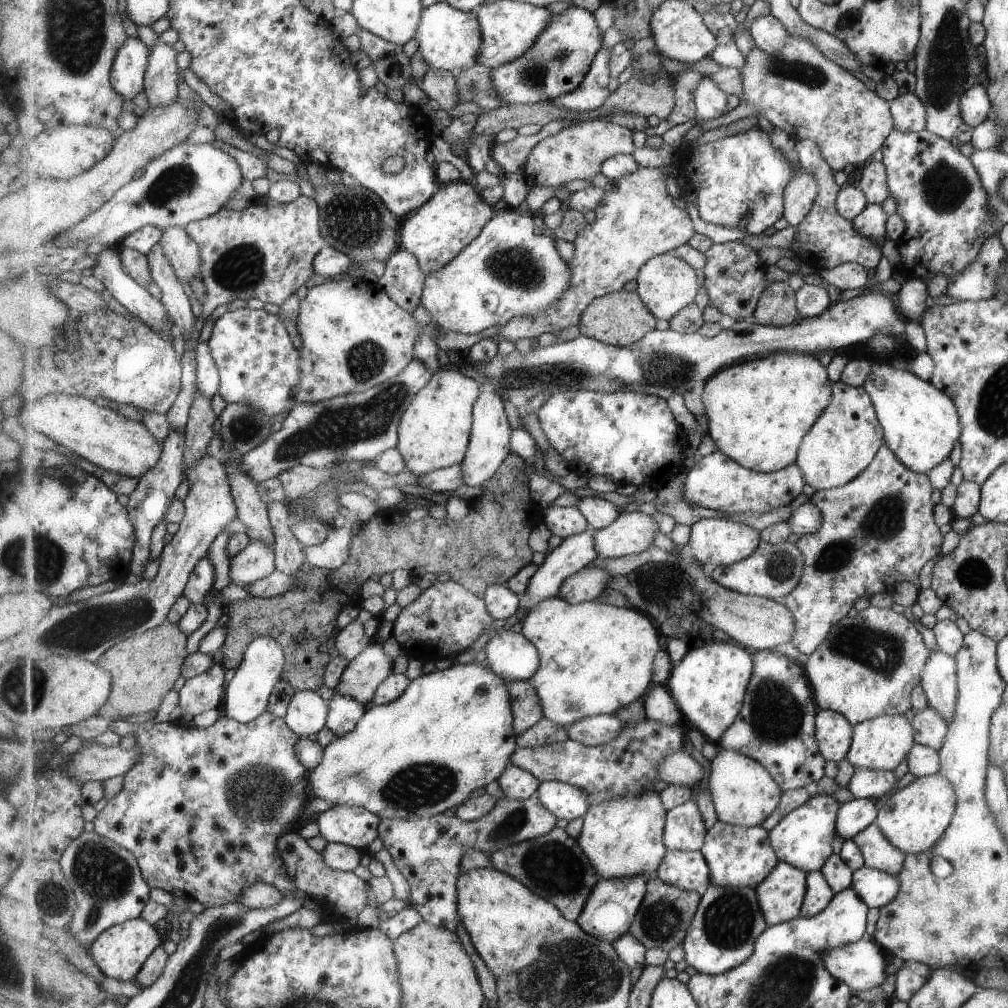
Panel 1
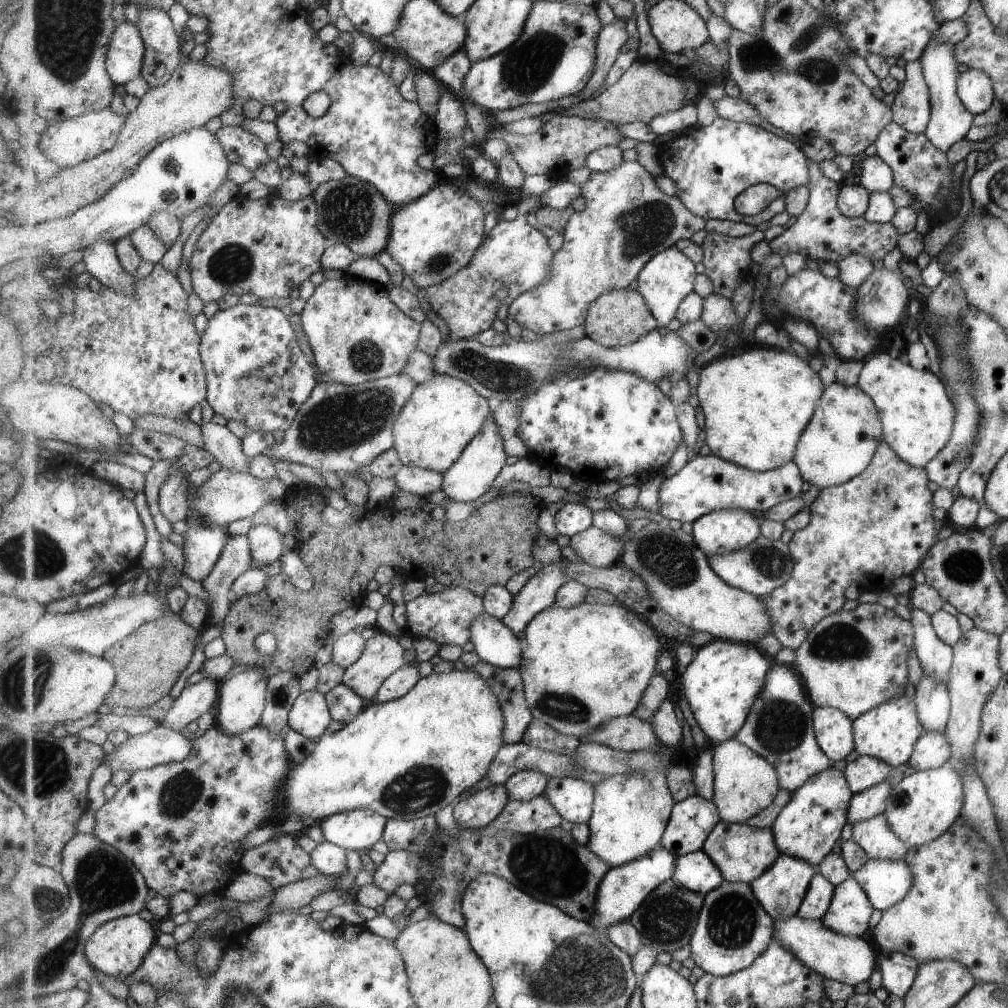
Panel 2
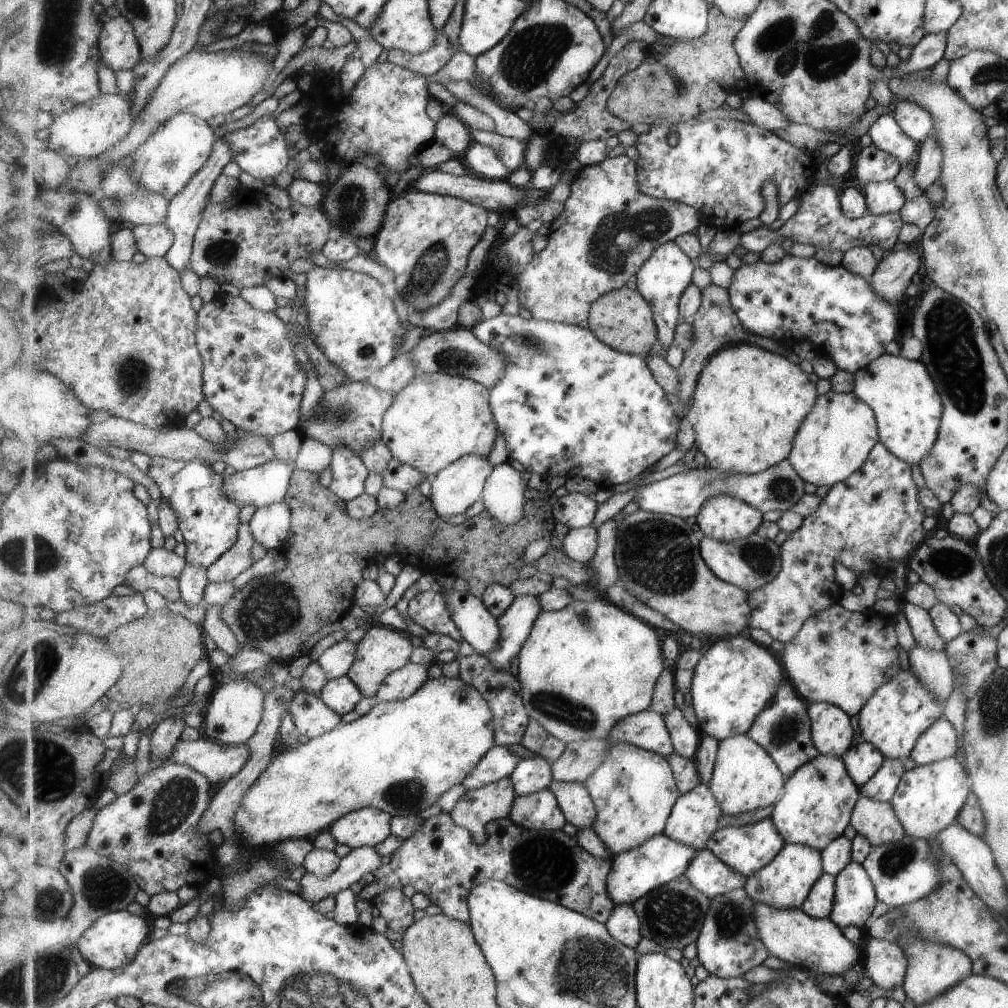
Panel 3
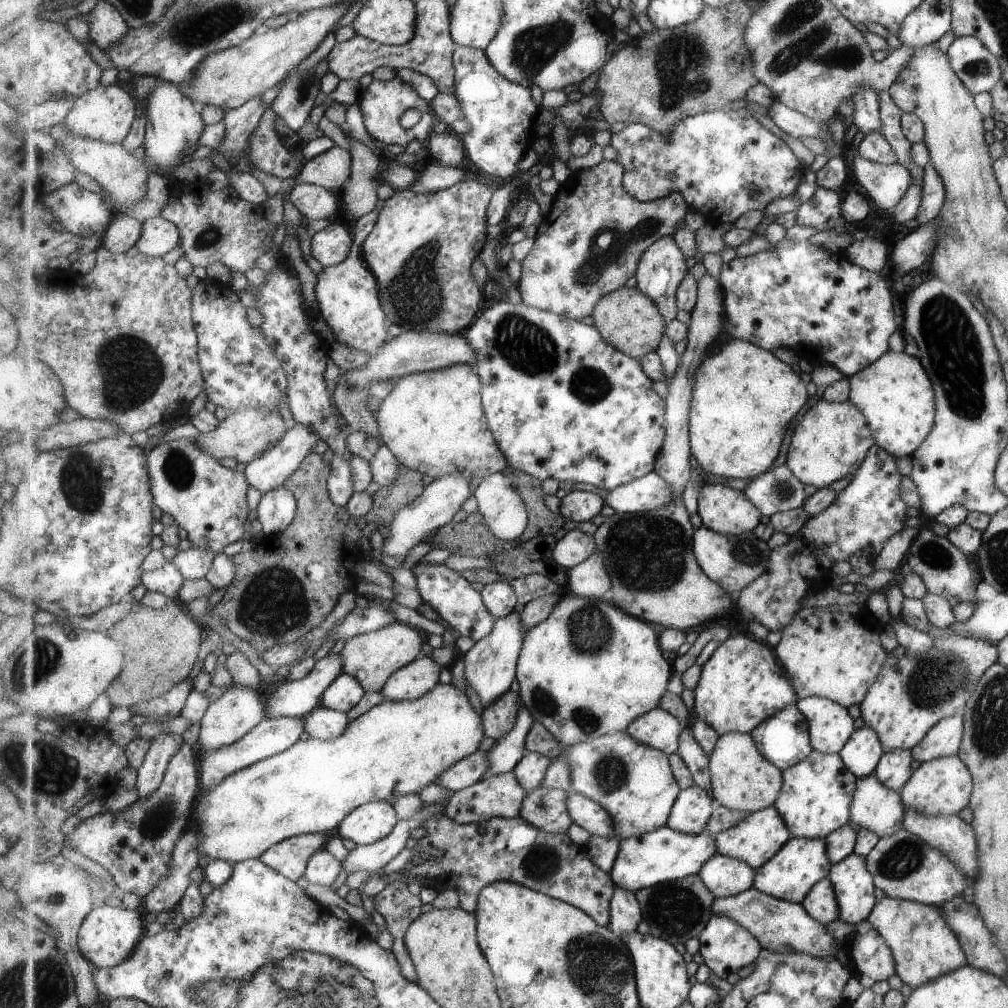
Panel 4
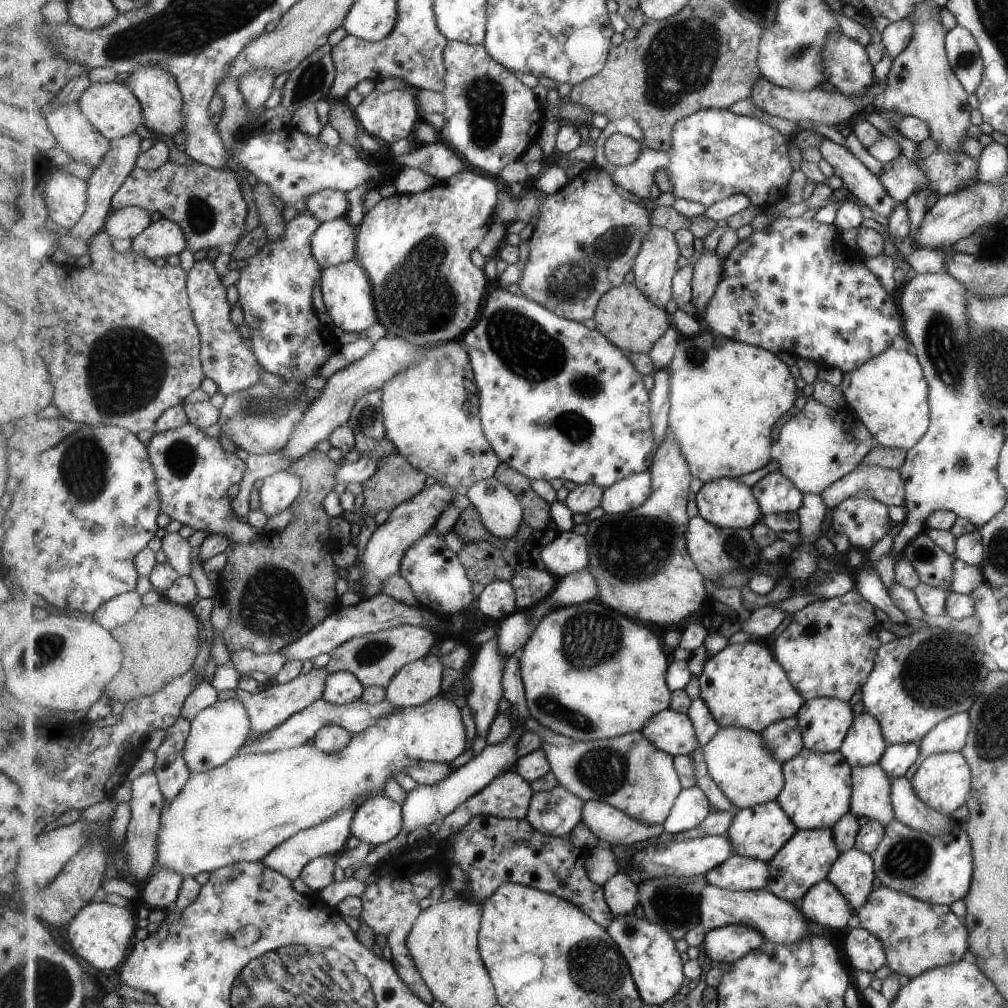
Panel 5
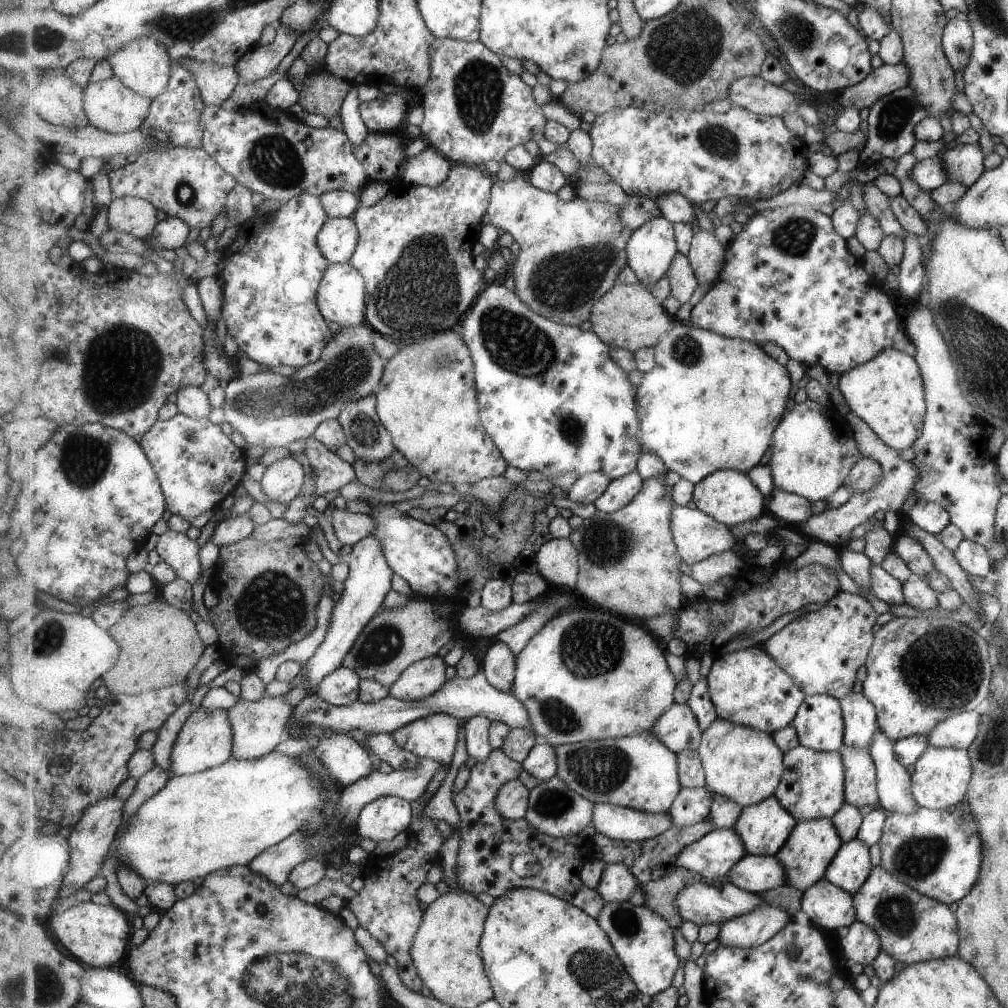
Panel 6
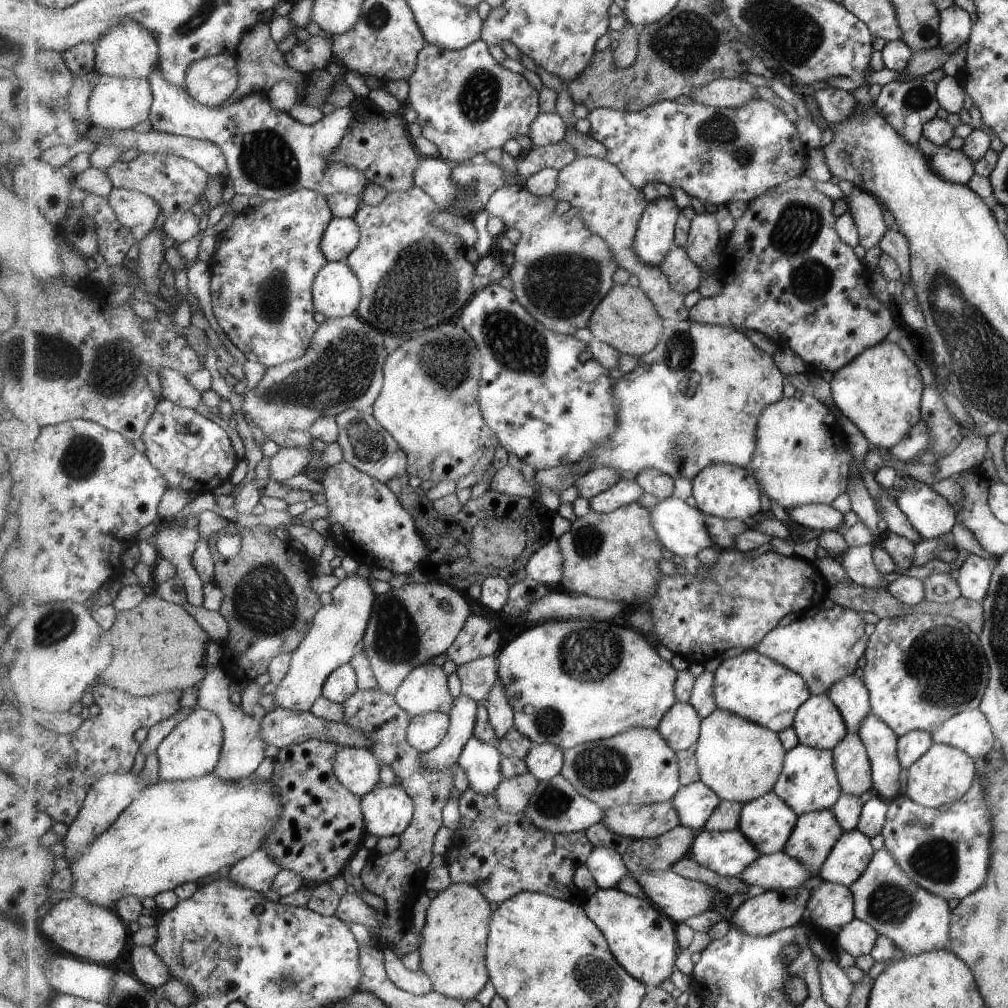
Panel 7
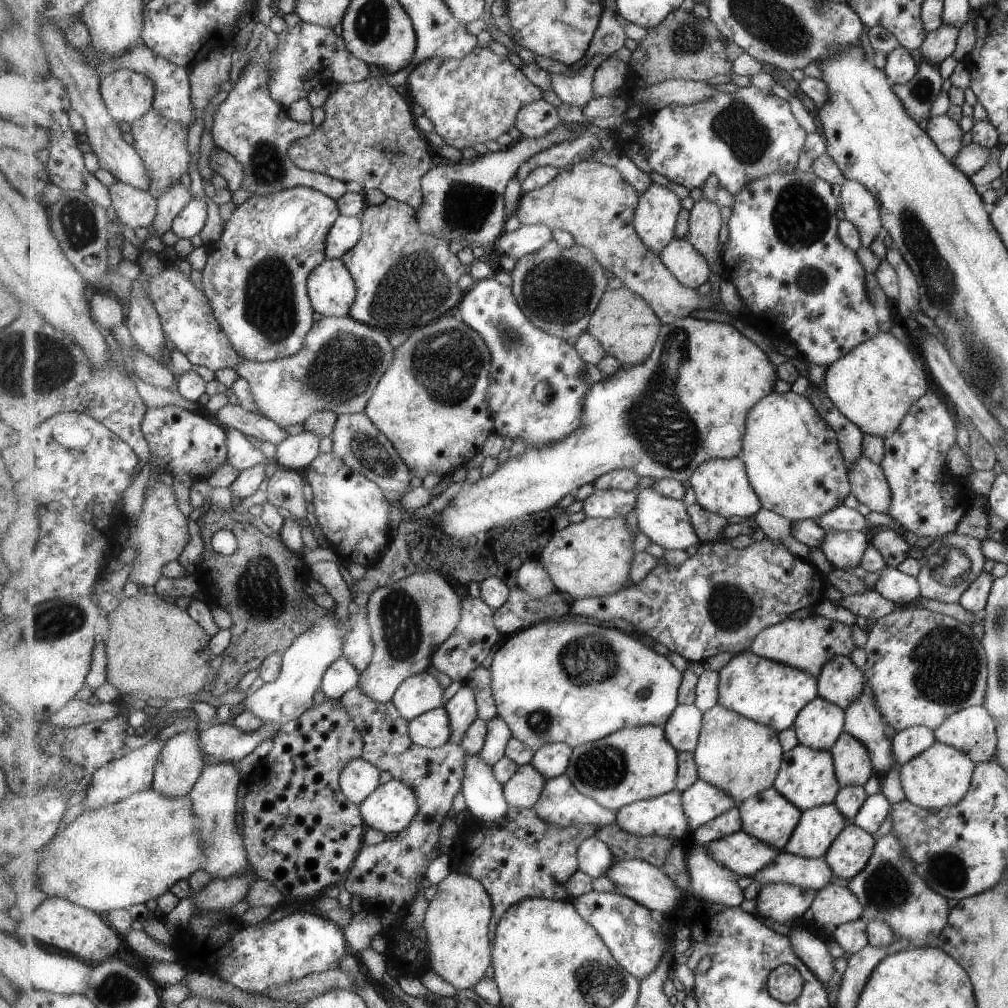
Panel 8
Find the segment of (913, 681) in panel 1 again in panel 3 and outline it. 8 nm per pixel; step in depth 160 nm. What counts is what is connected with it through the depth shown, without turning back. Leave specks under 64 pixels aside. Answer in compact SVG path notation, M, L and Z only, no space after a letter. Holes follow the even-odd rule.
M839 603L810 616L799 634L785 644L783 654L779 655L779 658L784 665L787 679L803 698L810 703L835 705L844 709L849 716L859 714L860 708L871 698L873 691L899 672L899 646L893 622L885 624L885 618L877 614L872 607L857 612L844 609Z

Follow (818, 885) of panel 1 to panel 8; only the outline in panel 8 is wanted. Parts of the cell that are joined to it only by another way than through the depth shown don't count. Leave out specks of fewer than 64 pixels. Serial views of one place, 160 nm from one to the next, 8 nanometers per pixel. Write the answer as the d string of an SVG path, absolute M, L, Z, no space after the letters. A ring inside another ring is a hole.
M829 883L818 892L810 910L812 919L828 930L827 925L836 928L840 924L859 919L863 906L847 887Z

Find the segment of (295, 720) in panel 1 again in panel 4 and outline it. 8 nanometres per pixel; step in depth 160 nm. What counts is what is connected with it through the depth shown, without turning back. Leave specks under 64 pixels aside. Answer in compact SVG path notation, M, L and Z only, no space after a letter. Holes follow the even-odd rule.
M321 704L306 715L306 734L321 740L336 739L348 727L350 718L346 713L327 708Z

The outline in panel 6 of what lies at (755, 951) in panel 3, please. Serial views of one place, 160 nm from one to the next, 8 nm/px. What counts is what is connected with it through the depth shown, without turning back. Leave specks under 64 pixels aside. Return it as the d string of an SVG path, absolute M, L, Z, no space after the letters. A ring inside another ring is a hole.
M766 904L723 924L717 938L724 945L748 949L765 944L787 927L791 920L779 906Z

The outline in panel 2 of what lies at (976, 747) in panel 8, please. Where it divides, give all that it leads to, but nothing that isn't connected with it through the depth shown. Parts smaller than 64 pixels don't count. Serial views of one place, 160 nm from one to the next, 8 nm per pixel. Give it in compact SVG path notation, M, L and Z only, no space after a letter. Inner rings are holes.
M924 732L916 740L912 754L907 762L915 771L939 768L951 755L951 745L943 733Z

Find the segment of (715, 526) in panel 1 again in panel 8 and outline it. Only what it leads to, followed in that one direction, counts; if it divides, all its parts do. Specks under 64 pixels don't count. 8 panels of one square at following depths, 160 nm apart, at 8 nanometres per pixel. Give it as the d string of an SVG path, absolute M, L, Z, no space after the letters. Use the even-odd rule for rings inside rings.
M742 457L709 459L697 468L690 482L692 490L697 496L697 502L703 508L721 516L727 518L741 516L741 518L751 519L763 507L760 496L755 492L749 480L746 464Z

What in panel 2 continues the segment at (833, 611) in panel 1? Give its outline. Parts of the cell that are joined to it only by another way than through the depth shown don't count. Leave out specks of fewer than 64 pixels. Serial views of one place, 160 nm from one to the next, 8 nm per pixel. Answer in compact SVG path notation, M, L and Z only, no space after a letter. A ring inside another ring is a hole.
M884 440L876 448L871 462L859 475L847 482L824 488L812 502L811 524L794 533L788 544L795 560L791 580L771 591L764 597L772 613L772 634L783 647L797 650L812 628L826 616L843 608L849 601L849 588L856 584L865 591L885 592L891 588L898 576L912 577L923 563L929 548L941 540L940 522L933 520L933 488L929 488L928 472L925 467L913 467L893 452Z

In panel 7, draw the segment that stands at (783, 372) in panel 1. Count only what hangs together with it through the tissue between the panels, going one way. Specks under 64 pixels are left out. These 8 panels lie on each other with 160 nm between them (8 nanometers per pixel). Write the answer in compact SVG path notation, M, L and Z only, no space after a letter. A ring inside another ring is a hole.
M691 320L668 323L663 334L660 336L660 343L651 352L644 354L639 359L639 364L633 372L625 373L619 379L619 382L616 382L614 385L619 421L617 432L611 435L607 443L591 451L575 464L580 470L577 478L584 475L587 471L593 470L595 467L611 466L623 470L623 472L633 472L636 474L639 471L643 471L644 468L656 468L659 472L668 474L675 480L677 478L686 478L692 482L700 475L700 472L703 472L705 468L712 464L729 463L740 467L747 466L756 455L758 424L761 415L770 404L776 403L783 398L783 388L785 388L786 382L787 376L779 370L775 360L767 352L757 348L743 331L719 325L704 325Z

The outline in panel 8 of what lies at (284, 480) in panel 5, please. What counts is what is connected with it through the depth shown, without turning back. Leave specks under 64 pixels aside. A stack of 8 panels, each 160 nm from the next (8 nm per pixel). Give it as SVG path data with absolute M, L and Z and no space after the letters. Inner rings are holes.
M305 429L300 435L291 435L275 448L274 463L276 466L303 472L319 456L319 444L321 437Z

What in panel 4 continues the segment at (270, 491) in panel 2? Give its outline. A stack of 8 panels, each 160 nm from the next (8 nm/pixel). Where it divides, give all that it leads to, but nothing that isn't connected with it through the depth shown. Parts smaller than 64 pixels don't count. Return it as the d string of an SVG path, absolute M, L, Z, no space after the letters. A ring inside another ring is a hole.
M297 423L291 430L287 430L277 446L246 466L244 473L248 483L263 494L285 486L286 480L297 472L319 441L320 435L308 426Z

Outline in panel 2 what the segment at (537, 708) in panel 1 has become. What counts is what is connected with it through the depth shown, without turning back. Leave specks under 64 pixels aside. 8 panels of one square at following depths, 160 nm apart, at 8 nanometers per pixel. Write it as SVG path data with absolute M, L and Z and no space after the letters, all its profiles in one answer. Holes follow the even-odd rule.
M481 660L475 666L467 667L480 674L496 693L504 710L506 725L504 728L505 744L518 743L534 719L528 703L524 678L519 669L504 669Z

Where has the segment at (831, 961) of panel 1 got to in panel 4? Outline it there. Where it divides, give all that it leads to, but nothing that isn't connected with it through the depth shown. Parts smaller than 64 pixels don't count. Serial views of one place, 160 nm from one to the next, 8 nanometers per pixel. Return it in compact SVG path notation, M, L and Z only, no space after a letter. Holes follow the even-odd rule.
M755 887L738 895L717 897L712 909L715 915L727 915L748 928L765 949L776 953L805 953L821 959L834 956L835 940L829 936L825 924L813 918L803 903L792 903L765 894Z

